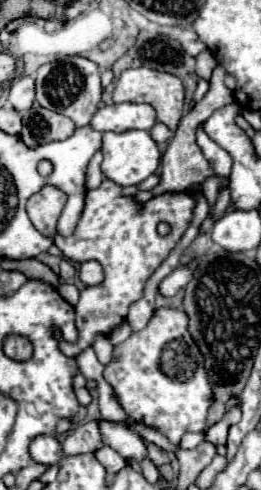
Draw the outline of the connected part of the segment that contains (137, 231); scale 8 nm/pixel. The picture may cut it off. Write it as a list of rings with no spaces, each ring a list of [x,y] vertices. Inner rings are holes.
[[[104,180],[100,188],[90,190],[86,194],[86,206],[80,216],[80,222],[76,230],[66,238],[56,234],[56,220],[62,208],[64,208],[64,194],[52,186],[46,186],[42,192],[32,196],[26,206],[28,216],[36,226],[36,230],[46,236],[52,236],[54,244],[64,252],[68,260],[74,262],[98,260],[106,274],[106,280],[100,286],[88,286],[86,290],[82,290],[80,300],[74,306],[76,328],[80,330],[80,338],[74,344],[68,344],[68,356],[74,358],[94,342],[96,334],[102,332],[110,334],[118,324],[126,320],[130,304],[142,298],[146,280],[166,260],[166,256],[172,252],[172,248],[188,228],[194,210],[194,198],[186,192],[162,194],[146,202],[144,208],[140,210],[132,198],[122,196],[122,188],[116,182]],[[160,222],[166,222],[170,226],[170,232],[166,236],[158,234]],[[102,310],[110,310],[110,314],[106,312],[106,320]]]

